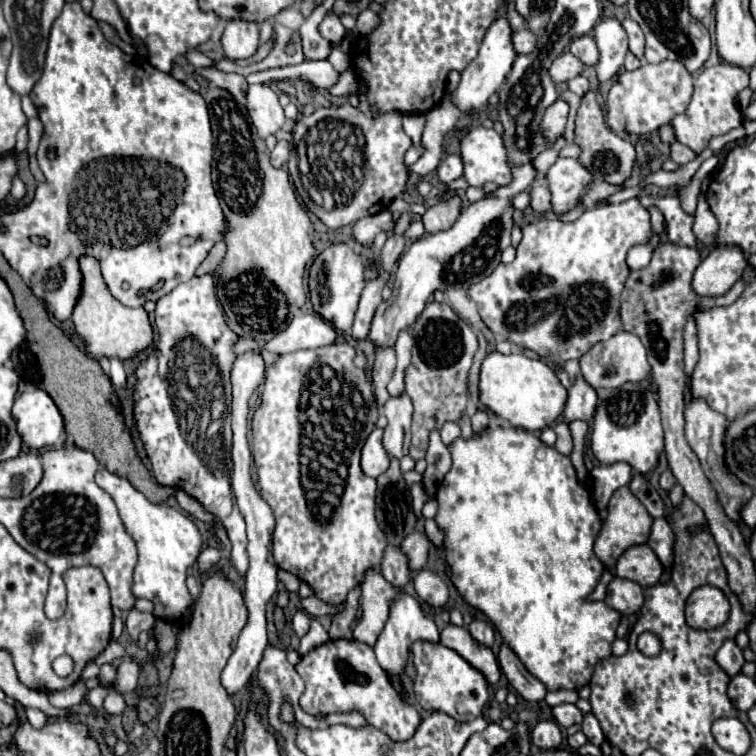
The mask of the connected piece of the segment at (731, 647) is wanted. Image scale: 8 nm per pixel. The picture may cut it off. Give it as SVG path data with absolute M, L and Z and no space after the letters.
M727 640L719 650L717 650L717 664L729 674L729 676L735 676L741 672L743 664L745 664L745 658L743 658L743 652L741 648L735 644L735 640Z

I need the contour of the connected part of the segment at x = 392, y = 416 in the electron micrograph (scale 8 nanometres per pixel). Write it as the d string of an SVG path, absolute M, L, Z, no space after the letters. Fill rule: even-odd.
M407 392L399 396L391 396L387 404L383 404L381 412L389 420L383 434L385 450L395 458L407 456L411 446L411 416L413 416L411 398L407 396Z

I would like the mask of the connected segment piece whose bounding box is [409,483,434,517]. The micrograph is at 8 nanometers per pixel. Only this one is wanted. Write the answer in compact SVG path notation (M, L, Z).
M415 483L412 485L409 492L411 494L413 512L415 512L416 517L420 517L422 507L427 501L434 498L434 495L429 495L422 483Z

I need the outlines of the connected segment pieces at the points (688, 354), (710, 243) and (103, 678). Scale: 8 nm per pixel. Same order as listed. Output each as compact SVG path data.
M693 318L687 320L683 338L685 338L685 374L691 374L697 364L697 326Z
M701 194L701 196L699 196L699 202L697 202L697 210L695 210L693 232L695 232L697 240L699 240L703 246L713 248L713 246L717 244L717 240L715 240L717 230L719 230L717 218L715 218L715 216L713 216L713 212L709 210L707 200L705 200L705 196Z
M103 664L101 672L99 672L99 686L109 688L113 684L115 676L117 676L117 668L113 664Z

